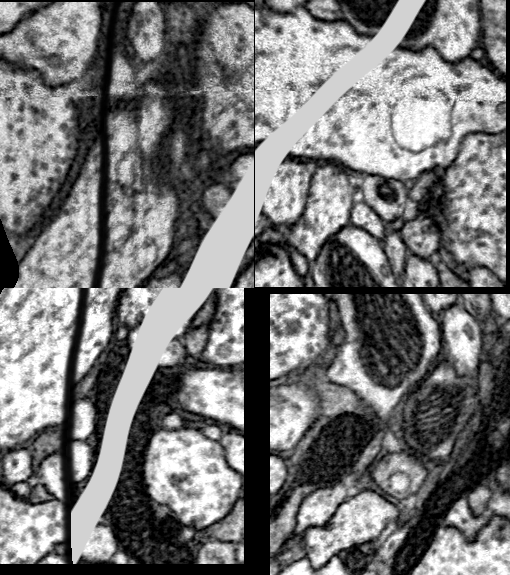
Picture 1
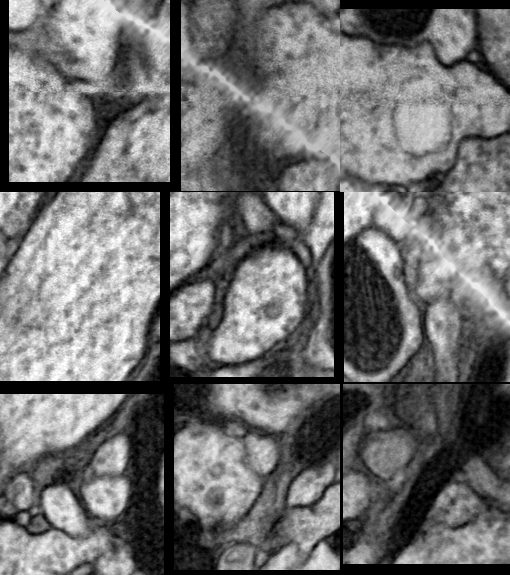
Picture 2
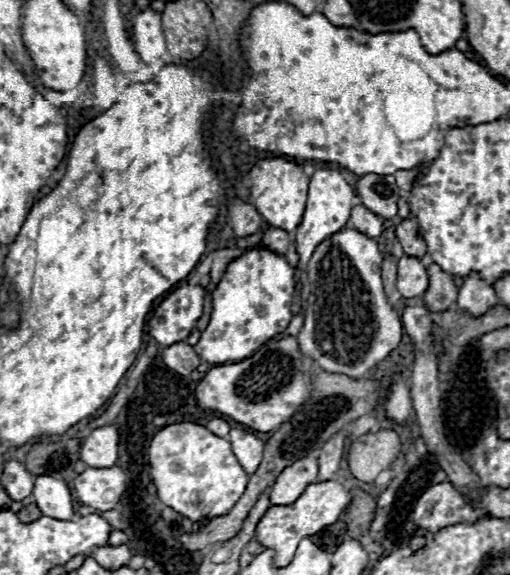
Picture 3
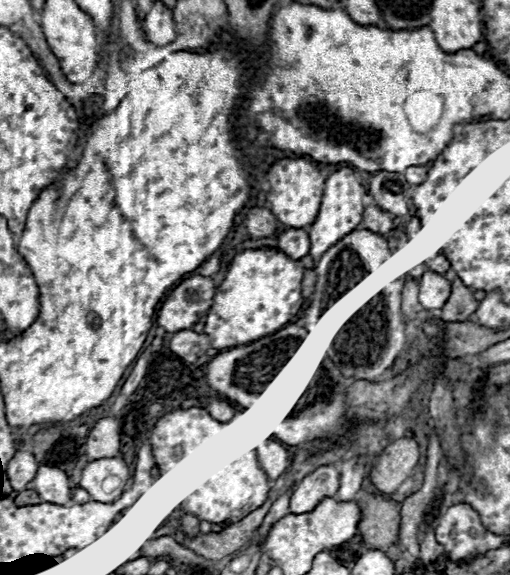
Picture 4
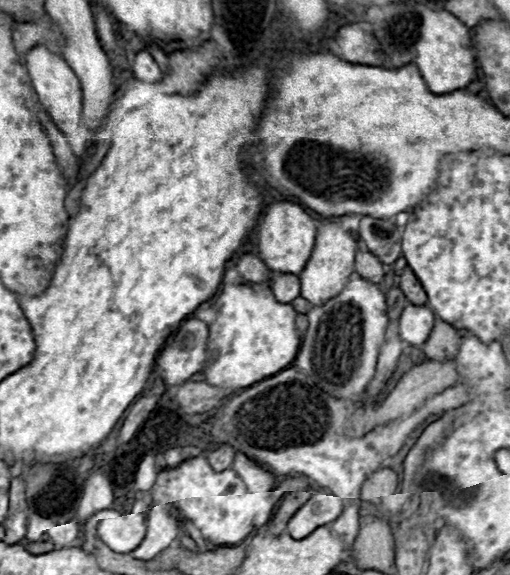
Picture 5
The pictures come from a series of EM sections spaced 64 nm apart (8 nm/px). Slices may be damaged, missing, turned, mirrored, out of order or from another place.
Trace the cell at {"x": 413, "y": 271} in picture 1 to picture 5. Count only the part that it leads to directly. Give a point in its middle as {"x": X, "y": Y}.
{"x": 417, "y": 323}

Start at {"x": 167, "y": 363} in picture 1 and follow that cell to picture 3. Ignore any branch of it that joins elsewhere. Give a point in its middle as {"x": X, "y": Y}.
{"x": 181, "y": 358}

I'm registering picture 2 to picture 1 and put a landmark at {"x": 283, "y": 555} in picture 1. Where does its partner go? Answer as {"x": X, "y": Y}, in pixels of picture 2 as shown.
{"x": 272, "y": 539}

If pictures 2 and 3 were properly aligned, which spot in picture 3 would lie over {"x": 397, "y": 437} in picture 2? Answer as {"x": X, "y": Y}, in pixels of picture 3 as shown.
{"x": 380, "y": 440}

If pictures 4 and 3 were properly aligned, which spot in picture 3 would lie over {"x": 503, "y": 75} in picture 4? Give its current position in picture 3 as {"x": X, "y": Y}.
{"x": 489, "y": 74}

